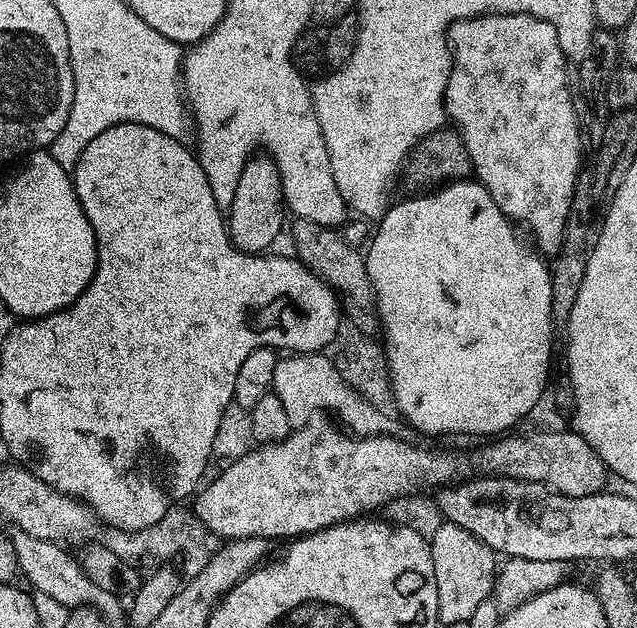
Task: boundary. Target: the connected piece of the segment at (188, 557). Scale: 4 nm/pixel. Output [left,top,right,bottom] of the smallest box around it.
[98,486,216,605]

